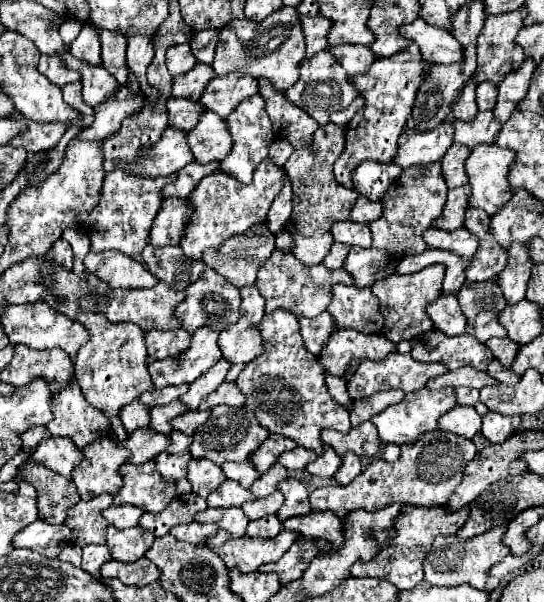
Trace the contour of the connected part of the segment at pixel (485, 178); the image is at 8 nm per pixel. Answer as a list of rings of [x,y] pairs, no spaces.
[[[481,144],[471,150],[471,156],[465,162],[469,184],[473,188],[469,206],[497,214],[497,210],[501,210],[511,200],[513,194],[507,174],[513,160],[513,150],[499,148],[495,144]]]

